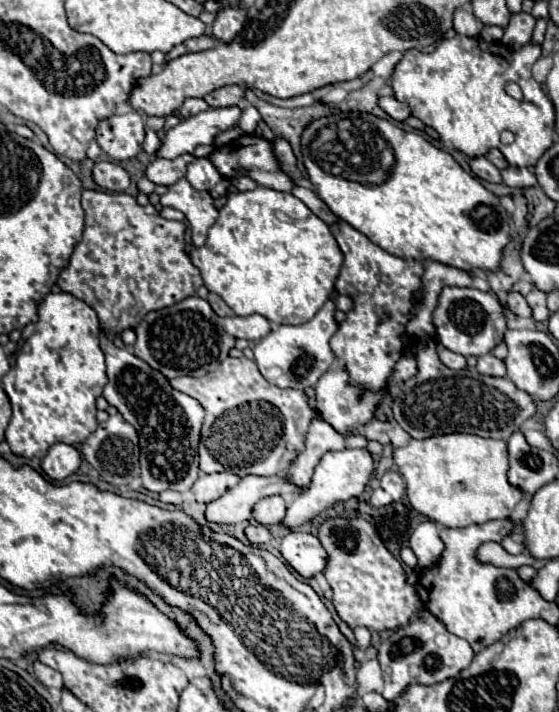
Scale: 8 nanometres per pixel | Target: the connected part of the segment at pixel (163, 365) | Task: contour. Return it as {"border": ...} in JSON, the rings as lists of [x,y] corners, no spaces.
{"border":[[[194,295],[172,307],[148,313],[136,329],[134,355],[142,357],[152,369],[160,371],[166,379],[182,375],[202,377],[214,371],[228,357],[228,351],[234,347],[234,341],[238,337],[258,341],[268,333],[270,333],[270,321],[266,317],[250,315],[250,317],[222,319],[212,311],[206,299]]]}

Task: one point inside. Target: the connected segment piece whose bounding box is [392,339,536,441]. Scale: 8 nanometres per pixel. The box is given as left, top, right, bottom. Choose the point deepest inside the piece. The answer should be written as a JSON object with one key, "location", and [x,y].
{"location":[438,400]}

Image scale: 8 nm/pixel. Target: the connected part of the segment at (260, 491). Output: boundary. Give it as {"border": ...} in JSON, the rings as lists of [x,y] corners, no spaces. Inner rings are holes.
{"border":[[[244,477],[236,487],[228,489],[220,499],[208,503],[206,519],[218,525],[234,525],[250,519],[252,507],[268,495],[294,495],[304,489],[290,485],[284,477]]]}

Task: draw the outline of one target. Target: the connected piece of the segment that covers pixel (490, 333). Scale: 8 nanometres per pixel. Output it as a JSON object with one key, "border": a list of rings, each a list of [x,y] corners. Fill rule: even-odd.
{"border":[[[444,287],[440,291],[438,305],[432,313],[432,323],[434,323],[434,329],[436,329],[436,333],[434,333],[436,341],[442,347],[446,347],[454,353],[460,353],[464,357],[468,357],[468,355],[480,357],[480,355],[490,353],[504,339],[504,331],[506,331],[506,317],[504,317],[502,305],[496,301],[496,297],[492,293],[484,293],[484,291],[478,291],[478,289],[472,289],[472,287]]]}

